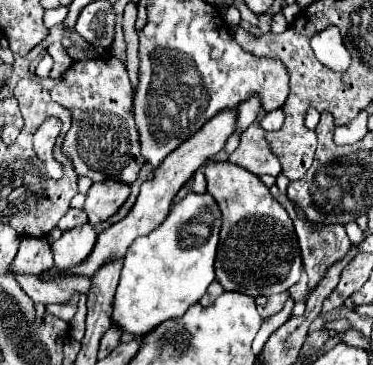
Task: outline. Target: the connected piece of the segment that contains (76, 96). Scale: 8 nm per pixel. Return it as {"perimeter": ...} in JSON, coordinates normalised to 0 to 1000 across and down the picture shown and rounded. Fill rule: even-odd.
{"perimeter":[[[292,162],[282,178],[271,167],[223,167],[223,173],[196,173],[180,200],[169,205],[169,222],[158,222],[137,244],[137,266],[169,288],[174,299],[190,304],[196,321],[196,348],[174,364],[169,375],[169,425],[190,436],[196,463],[206,479],[228,479],[244,496],[324,496],[351,507],[373,485],[373,463],[389,447],[389,430],[378,425],[373,408],[373,364],[357,332],[357,238],[340,211],[340,189],[330,184],[324,167]]]}

